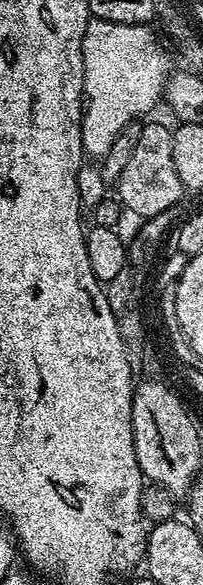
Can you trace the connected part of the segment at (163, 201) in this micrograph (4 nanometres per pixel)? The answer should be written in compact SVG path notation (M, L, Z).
M159 121L153 122L152 125L143 125L137 147L134 148L125 171L120 175L117 190L122 208L126 212L128 209L129 212L136 213L139 219L159 215L184 200L185 190L173 159L173 132L170 128L166 129Z

